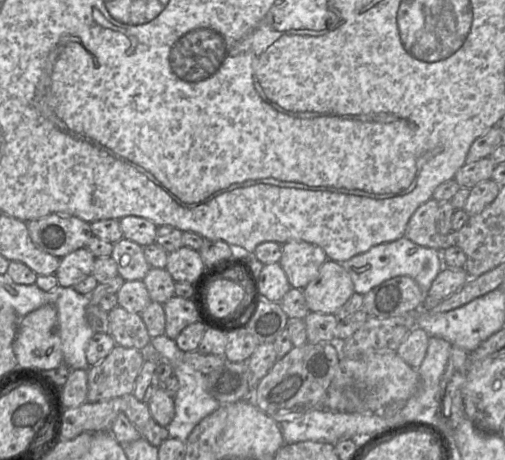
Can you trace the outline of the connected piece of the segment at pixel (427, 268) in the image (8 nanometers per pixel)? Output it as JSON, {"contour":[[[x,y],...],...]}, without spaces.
{"contour":[[[401,237],[388,243],[381,243],[372,247],[367,252],[338,263],[349,273],[356,293],[365,295],[374,287],[391,278],[409,276],[417,282],[423,292],[423,302],[428,295],[432,282],[444,267],[442,252],[433,248],[420,246],[406,237]]]}

